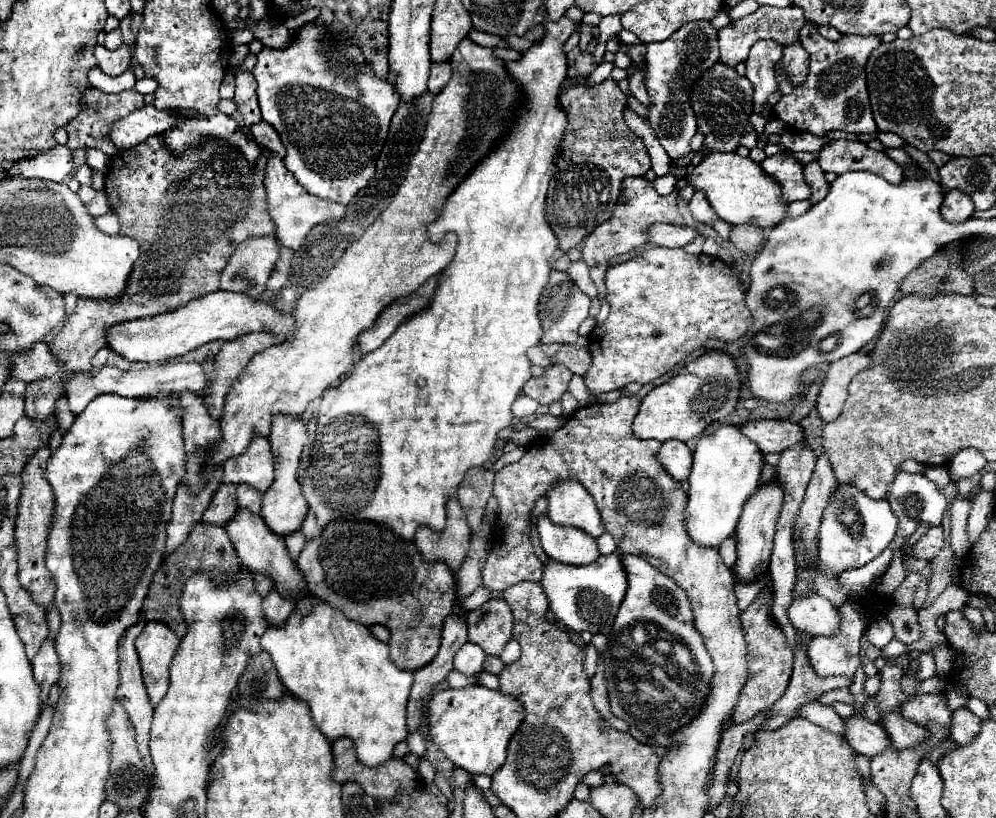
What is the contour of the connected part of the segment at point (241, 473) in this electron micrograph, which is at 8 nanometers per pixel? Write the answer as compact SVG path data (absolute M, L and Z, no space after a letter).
M254 438L244 454L230 458L224 464L224 482L226 484L248 484L264 494L274 480L274 458L268 444L268 438Z

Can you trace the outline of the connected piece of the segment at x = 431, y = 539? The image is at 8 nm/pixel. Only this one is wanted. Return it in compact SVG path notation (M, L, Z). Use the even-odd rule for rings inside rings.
M450 498L446 530L442 534L434 534L432 530L418 530L416 546L426 562L444 562L456 574L468 554L470 534L472 532L460 502Z

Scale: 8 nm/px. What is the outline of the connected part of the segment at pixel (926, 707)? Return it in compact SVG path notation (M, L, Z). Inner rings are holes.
M922 694L914 696L906 706L902 706L902 716L906 716L910 722L918 726L930 726L930 722L940 724L946 732L950 732L952 712L948 710L946 702L940 694Z

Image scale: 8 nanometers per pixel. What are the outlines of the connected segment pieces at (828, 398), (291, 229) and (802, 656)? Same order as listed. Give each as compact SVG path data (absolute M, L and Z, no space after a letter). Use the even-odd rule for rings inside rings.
M854 352L854 354L844 356L830 364L830 370L820 388L818 406L816 406L816 410L824 422L832 422L840 416L842 404L848 398L848 384L860 370L866 370L870 366L870 362L872 362L870 354Z
M270 152L268 160L266 160L266 174L264 174L264 186L268 192L268 212L276 224L276 238L292 248L292 250L300 250L300 246L304 244L306 234L320 222L328 220L328 218L342 218L346 214L346 206L338 204L338 202L330 202L330 200L322 200L314 194L308 194L306 188L302 188L296 178L286 170L282 158L278 158L278 154Z
M796 646L794 650L794 672L790 678L790 684L784 692L784 696L772 706L766 722L756 730L778 730L786 726L790 720L800 716L802 706L806 706L812 700L818 700L818 696L836 690L836 688L850 688L852 676L828 676L822 678L814 672L814 668L808 662L808 656L804 652L804 646Z

